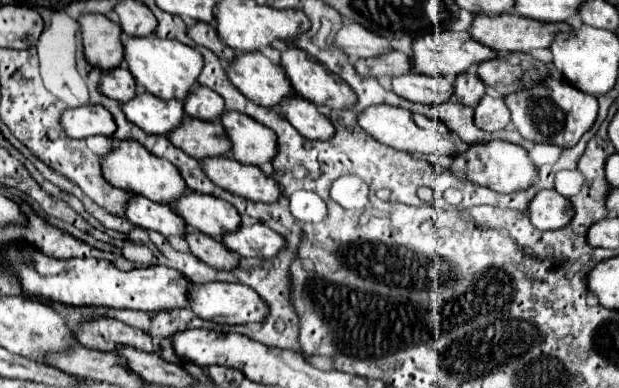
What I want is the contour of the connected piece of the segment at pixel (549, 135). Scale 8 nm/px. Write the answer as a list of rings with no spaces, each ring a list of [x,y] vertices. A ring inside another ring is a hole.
[[[550,78],[530,90],[516,92],[504,98],[512,112],[512,124],[516,130],[532,142],[548,142],[562,148],[572,148],[592,128],[598,116],[598,100],[564,80]]]

